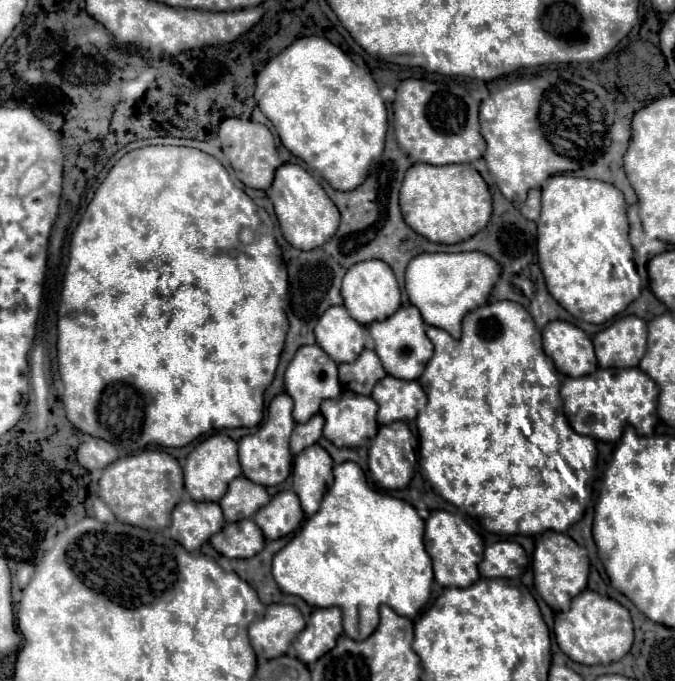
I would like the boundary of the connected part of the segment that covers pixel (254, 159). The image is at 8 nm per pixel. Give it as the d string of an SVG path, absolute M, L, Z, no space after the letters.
M226 119L220 125L218 139L222 141L222 151L226 159L230 161L232 169L236 171L236 177L252 189L268 189L274 179L274 171L280 165L278 151L274 145L274 137L268 131L266 125L254 123L254 121L242 121L242 119Z

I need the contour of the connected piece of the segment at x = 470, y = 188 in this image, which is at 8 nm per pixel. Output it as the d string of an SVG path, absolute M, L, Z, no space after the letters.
M416 163L406 171L400 187L400 209L404 221L434 243L460 243L488 225L492 197L486 181L472 165L428 165Z

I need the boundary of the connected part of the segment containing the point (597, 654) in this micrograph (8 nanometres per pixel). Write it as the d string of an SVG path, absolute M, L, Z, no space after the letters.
M582 591L572 599L572 607L566 613L558 613L554 621L554 637L558 647L576 663L582 665L598 665L612 663L622 659L634 641L632 619L626 607L618 601L598 595L596 591Z

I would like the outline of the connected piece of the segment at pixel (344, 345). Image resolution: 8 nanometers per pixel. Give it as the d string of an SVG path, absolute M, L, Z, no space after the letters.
M330 307L314 327L316 343L336 359L336 363L352 363L358 359L366 347L366 329L356 323L348 311L340 307Z

